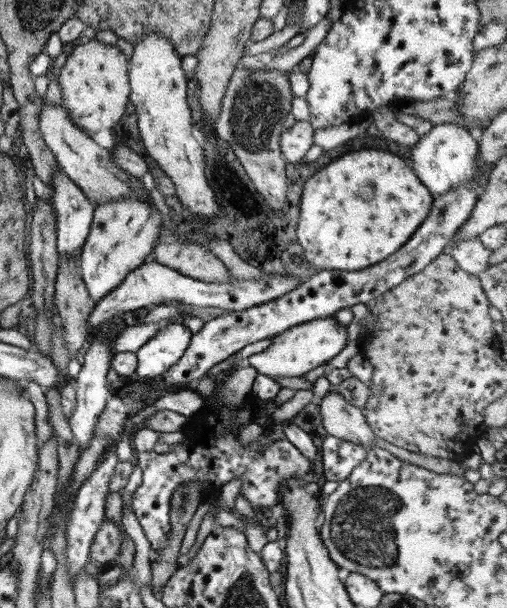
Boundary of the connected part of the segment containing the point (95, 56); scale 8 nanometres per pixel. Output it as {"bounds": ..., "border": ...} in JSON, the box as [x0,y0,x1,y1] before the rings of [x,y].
{"bounds":[57,39,129,133],"border":[[[95,39],[83,41],[74,46],[67,54],[64,64],[57,76],[61,87],[60,97],[69,111],[69,120],[82,132],[98,133],[113,129],[124,113],[124,105],[129,100],[129,81],[127,76],[128,62],[122,50],[115,45],[102,44]]]}

